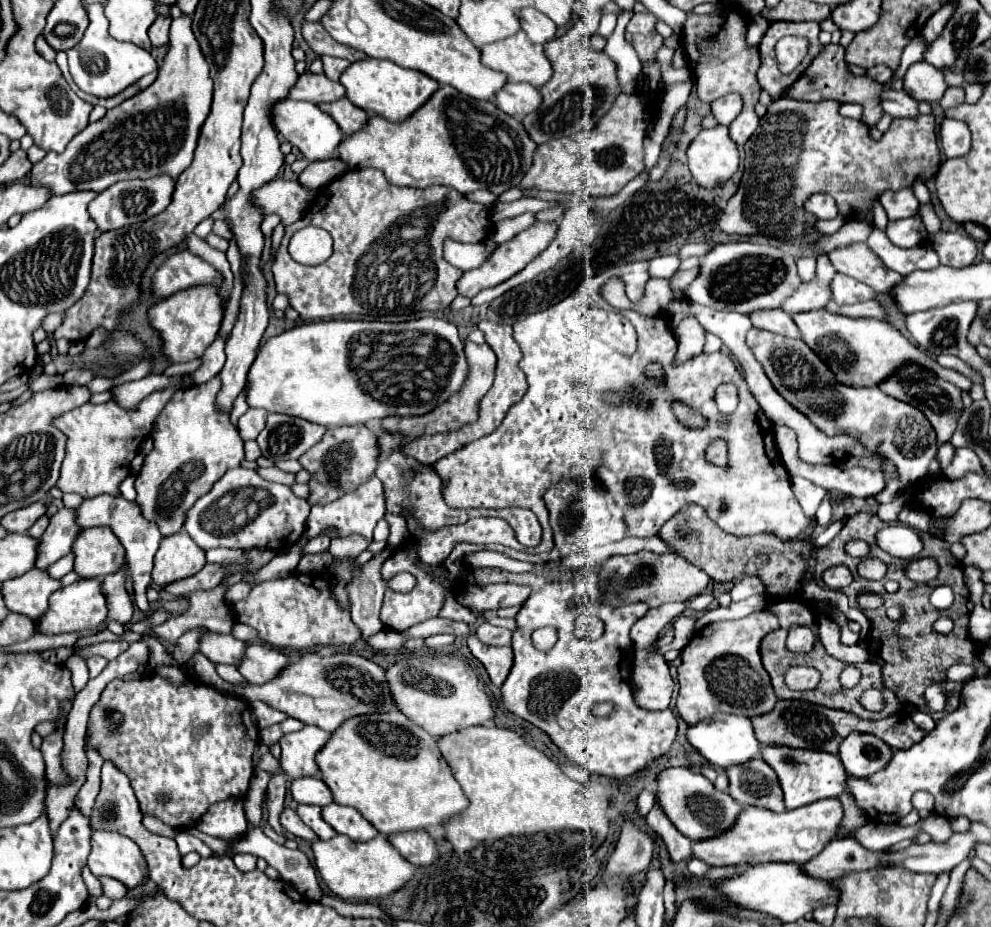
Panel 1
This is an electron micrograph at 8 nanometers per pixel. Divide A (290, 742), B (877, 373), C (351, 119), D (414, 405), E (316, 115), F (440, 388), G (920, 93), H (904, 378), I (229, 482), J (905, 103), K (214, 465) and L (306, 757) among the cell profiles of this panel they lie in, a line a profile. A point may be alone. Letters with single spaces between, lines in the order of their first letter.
A L
B
C
D F
E
G
H
I
J
K

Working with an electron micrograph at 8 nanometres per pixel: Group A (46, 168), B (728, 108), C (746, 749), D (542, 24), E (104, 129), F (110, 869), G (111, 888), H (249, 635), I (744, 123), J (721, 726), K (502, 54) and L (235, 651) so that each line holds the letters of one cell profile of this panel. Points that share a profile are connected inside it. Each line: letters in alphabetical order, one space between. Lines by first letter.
A E
B
C J
D
F
G
H
I
K
L

